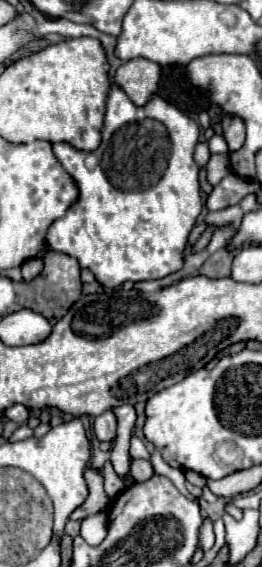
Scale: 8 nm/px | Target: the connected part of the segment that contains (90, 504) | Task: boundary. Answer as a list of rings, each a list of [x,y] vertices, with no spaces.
[[[88,467],[84,471],[84,479],[88,485],[88,499],[70,515],[70,519],[84,519],[92,513],[98,513],[104,509],[104,505],[108,501],[108,495],[104,491],[104,481],[102,481],[102,475],[98,471]]]

